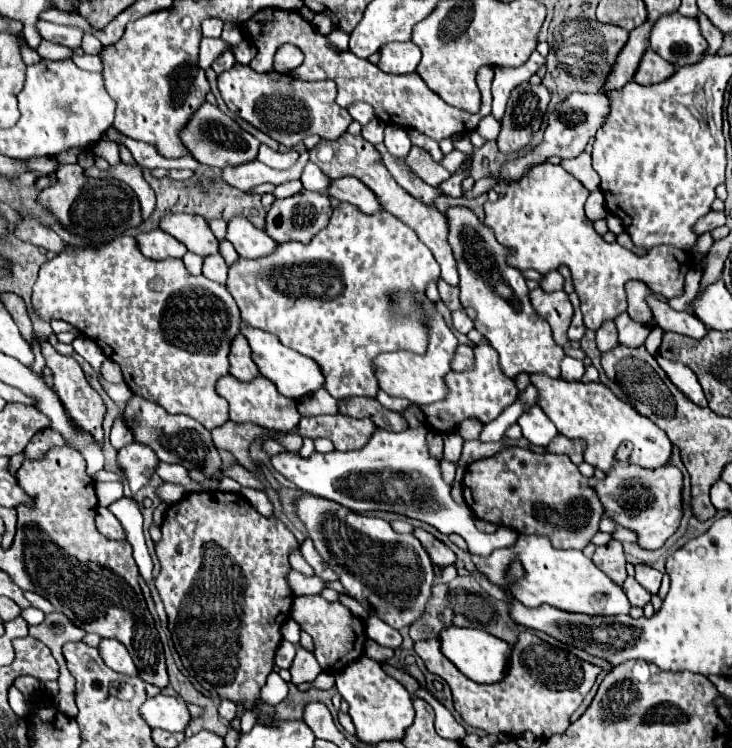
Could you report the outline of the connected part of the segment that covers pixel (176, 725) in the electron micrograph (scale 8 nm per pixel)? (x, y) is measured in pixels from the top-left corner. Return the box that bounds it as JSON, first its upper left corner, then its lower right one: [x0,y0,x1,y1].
[142,694,190,732]

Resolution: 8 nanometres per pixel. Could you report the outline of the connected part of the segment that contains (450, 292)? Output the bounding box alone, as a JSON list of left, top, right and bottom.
[437,278,463,312]

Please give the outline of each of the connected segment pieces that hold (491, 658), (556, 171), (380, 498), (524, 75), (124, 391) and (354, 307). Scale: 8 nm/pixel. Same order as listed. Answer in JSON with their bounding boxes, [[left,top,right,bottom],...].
[[440,628,512,684],[484,164,684,330],[270,428,518,558],[492,52,544,120],[102,382,132,408],[226,202,438,398]]

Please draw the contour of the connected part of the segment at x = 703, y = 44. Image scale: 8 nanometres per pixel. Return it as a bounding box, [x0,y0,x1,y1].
[650,12,708,68]

